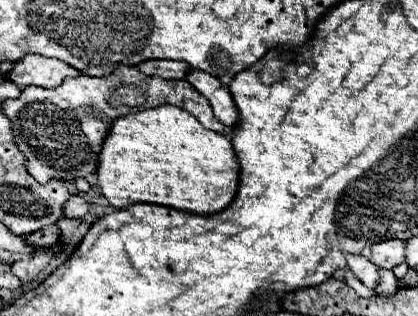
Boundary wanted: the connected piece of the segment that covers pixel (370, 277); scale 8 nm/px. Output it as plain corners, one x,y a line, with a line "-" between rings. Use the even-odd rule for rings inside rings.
347,253
345,257
347,257
347,267
357,275
357,279
359,279
363,285
375,289
377,283
379,283
377,267
375,267
369,259
365,259
363,255
349,255
349,253

